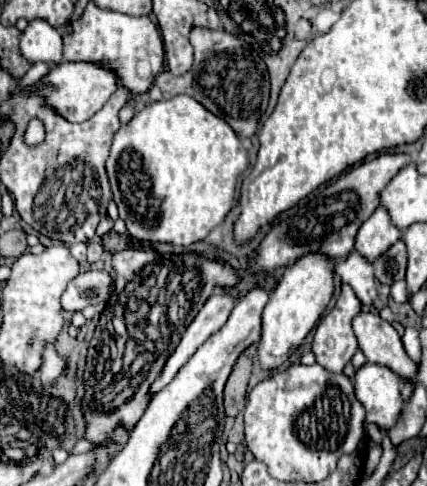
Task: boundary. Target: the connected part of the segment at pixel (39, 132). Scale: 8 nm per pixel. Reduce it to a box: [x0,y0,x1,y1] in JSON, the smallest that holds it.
[26,119,44,145]

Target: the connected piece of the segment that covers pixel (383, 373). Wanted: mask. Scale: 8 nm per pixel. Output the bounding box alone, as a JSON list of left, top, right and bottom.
[354,363,402,431]

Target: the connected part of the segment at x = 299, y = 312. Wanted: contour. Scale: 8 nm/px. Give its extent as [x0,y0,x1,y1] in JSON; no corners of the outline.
[258,253,334,371]

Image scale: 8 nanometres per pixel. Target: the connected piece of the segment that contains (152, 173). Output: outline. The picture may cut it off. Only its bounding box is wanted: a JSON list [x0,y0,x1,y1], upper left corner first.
[106,95,248,245]

